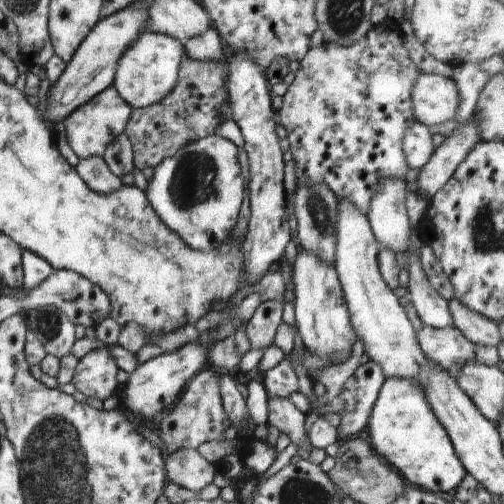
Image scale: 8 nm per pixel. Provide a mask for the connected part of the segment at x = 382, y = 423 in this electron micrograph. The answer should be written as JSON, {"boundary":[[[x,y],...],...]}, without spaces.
{"boundary":[[[388,377],[370,411],[365,435],[373,449],[414,487],[433,492],[456,490],[467,473],[445,428],[434,416],[417,383]]]}

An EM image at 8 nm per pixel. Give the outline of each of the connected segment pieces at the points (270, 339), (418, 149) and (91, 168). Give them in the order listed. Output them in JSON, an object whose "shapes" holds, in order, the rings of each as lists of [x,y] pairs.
{"shapes":[[[[267,300],[254,311],[244,327],[251,349],[266,350],[274,345],[276,328],[283,322],[282,308],[283,302]]],[[[414,121],[413,125],[410,125],[404,133],[403,151],[409,168],[421,169],[435,151],[432,147],[430,129],[425,124]]],[[[101,156],[80,159],[75,169],[85,181],[86,186],[89,186],[90,190],[97,191],[98,194],[113,193],[123,186],[120,177],[114,176],[108,170],[108,166]]]]}

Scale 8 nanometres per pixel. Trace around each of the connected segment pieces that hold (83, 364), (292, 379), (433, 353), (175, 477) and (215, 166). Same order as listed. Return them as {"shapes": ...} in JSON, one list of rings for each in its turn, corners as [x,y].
{"shapes":[[[[102,346],[98,350],[91,350],[78,361],[71,382],[75,390],[84,396],[104,401],[118,388],[118,382],[114,382],[114,374],[118,369],[107,346]]],[[[286,359],[264,372],[262,383],[269,398],[288,399],[294,392],[299,392],[294,366],[292,366],[292,362]]],[[[423,326],[416,332],[416,338],[418,339],[420,348],[426,355],[426,358],[430,359],[440,368],[443,368],[454,378],[457,375],[458,370],[460,370],[462,366],[467,365],[470,361],[478,361],[482,365],[495,364],[497,361],[501,362],[496,347],[471,343],[456,327],[437,329]]],[[[182,447],[164,456],[167,480],[193,493],[213,482],[218,469],[198,453],[198,449]]],[[[214,133],[179,148],[176,154],[164,158],[154,167],[154,174],[145,189],[150,206],[157,211],[158,218],[191,249],[204,252],[214,250],[236,226],[245,188],[237,154],[237,146],[233,142]]]]}

